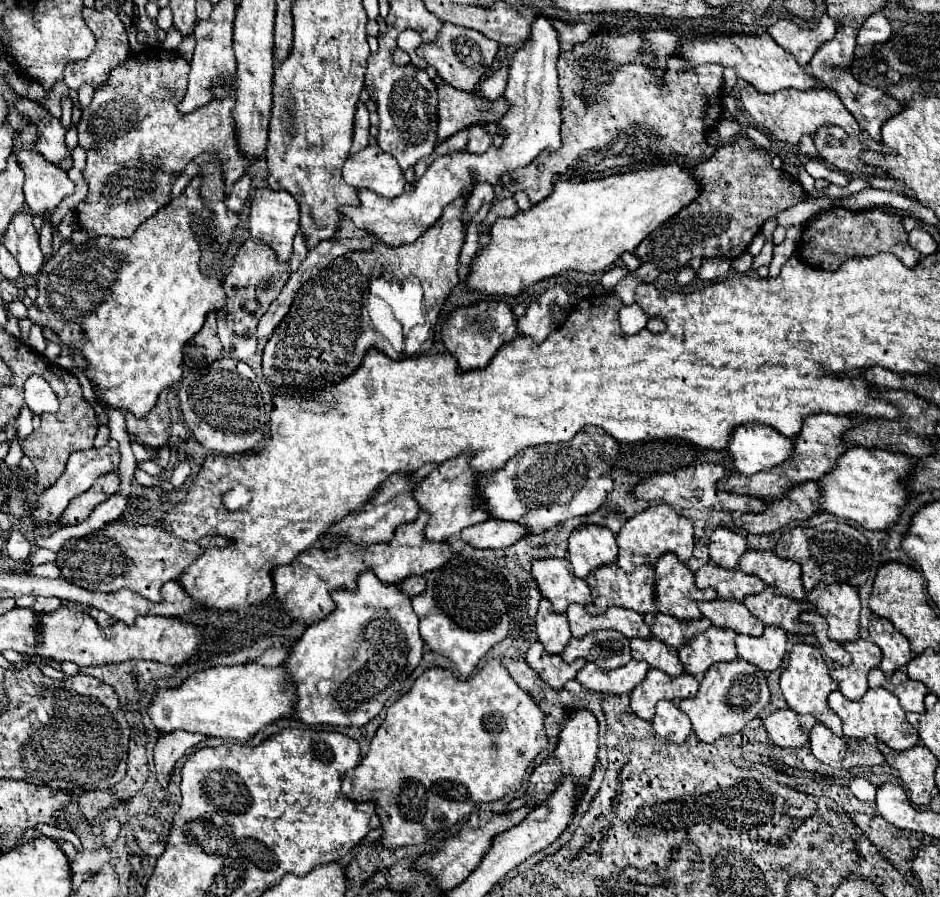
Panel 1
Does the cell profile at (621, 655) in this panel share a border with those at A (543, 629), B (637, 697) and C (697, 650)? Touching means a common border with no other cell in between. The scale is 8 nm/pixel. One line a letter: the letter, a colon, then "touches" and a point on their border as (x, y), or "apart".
A: touches (566, 645)
B: apart
C: apart

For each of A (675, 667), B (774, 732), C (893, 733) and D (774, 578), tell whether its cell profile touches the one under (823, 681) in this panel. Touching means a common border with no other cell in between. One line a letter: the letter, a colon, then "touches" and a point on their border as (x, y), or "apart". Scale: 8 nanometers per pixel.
A: apart
B: touches (803, 713)
C: touches (835, 712)
D: apart

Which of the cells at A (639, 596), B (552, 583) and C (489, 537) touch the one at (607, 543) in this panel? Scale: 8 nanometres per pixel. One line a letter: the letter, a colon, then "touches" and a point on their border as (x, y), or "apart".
A: touches (600, 566)
B: touches (572, 570)
C: apart

